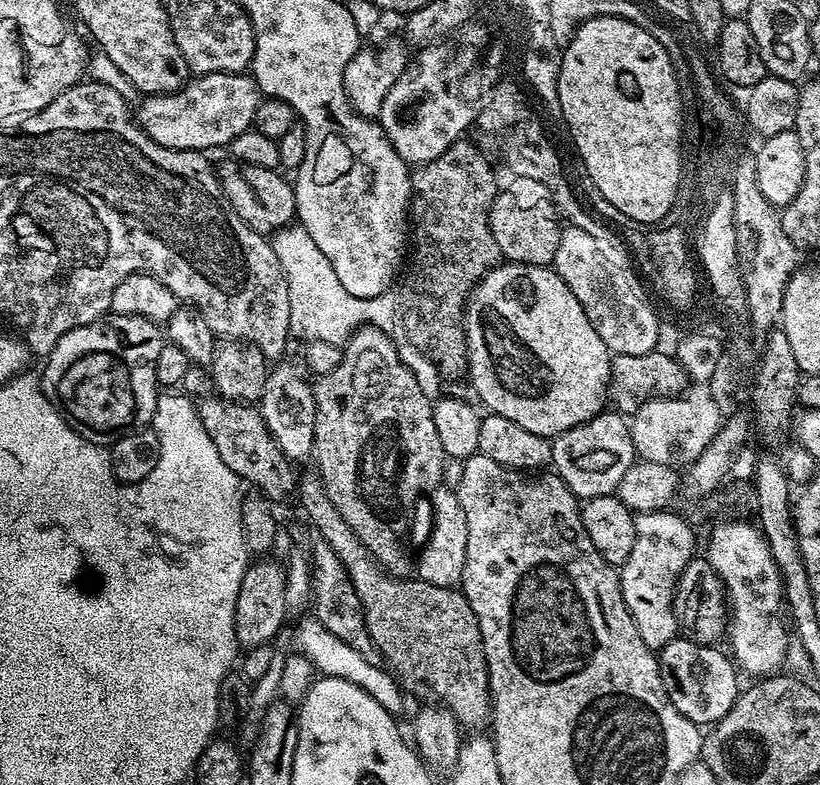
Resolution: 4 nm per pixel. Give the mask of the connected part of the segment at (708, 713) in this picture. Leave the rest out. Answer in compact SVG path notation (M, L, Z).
M677 638L658 652L662 682L670 702L674 702L680 713L697 726L718 723L730 710L730 706L734 706L738 695L738 669L720 650L711 644L696 644L690 638Z

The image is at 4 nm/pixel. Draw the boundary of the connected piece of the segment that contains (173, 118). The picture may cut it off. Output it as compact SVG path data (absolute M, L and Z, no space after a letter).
M242 72L197 75L177 92L164 92L161 96L145 95L141 99L144 101L134 108L134 119L150 139L162 146L176 148L180 152L203 153L208 150L204 148L223 149L234 138L238 138L238 134L249 131L253 127L261 99L262 93L251 75Z

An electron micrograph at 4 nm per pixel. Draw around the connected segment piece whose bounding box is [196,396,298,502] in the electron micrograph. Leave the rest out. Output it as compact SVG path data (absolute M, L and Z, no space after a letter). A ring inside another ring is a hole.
M211 396L203 397L196 409L221 459L232 473L239 476L241 481L245 483L252 482L252 486L256 487L271 501L277 502L276 500L282 499L291 501L293 499L298 483L298 474L292 470L294 468L293 461L287 460L285 455L282 454L281 448L274 442L265 420L255 405L234 403L233 400L225 400L221 396Z

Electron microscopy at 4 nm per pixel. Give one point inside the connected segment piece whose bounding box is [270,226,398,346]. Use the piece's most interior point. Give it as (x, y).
(321, 309)

